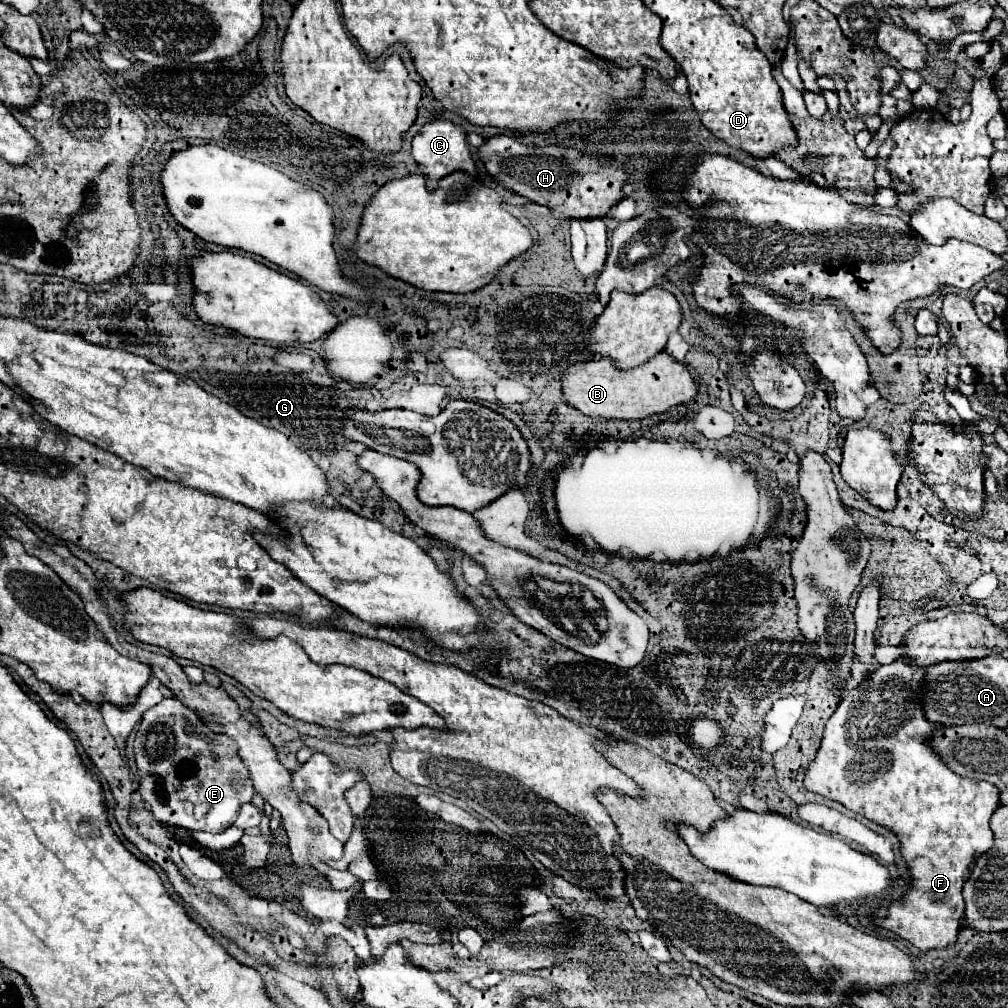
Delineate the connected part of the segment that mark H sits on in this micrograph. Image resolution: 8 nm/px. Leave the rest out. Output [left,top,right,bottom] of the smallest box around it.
[477,136,631,218]

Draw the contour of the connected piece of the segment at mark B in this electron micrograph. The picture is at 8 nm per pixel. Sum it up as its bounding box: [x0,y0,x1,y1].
[561,352,697,420]

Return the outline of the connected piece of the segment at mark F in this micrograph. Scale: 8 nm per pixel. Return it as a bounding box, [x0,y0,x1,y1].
[803,658,999,952]

